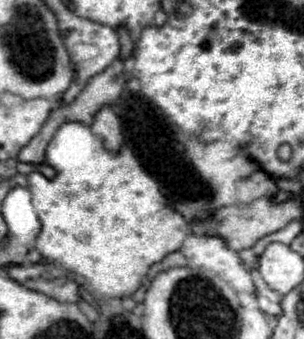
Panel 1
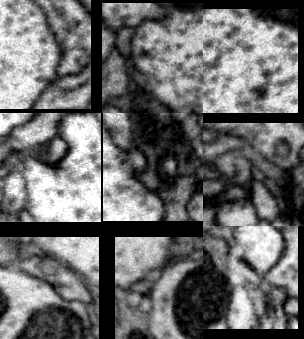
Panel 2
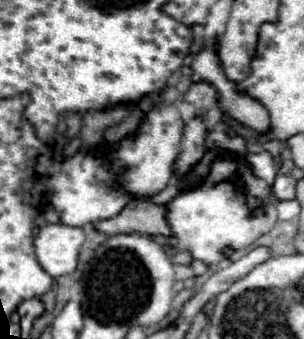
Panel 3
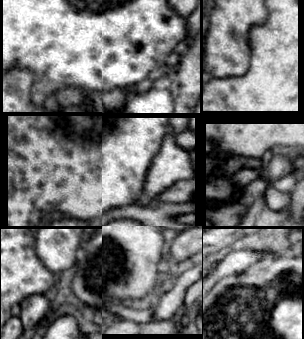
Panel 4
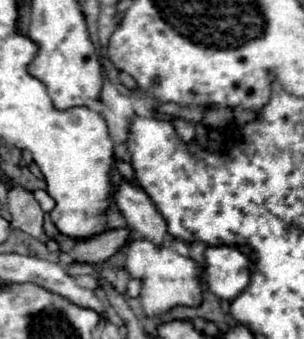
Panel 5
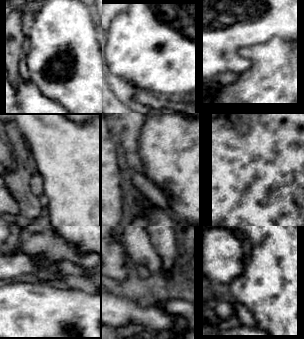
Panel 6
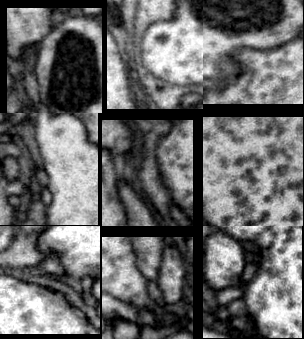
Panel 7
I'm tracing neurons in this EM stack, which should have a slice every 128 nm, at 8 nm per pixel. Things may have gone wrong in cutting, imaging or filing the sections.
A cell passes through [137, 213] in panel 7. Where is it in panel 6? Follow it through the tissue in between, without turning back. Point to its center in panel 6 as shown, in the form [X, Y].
[137, 240]

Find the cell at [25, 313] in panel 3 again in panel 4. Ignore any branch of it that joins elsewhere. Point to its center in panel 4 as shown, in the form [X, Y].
[33, 308]

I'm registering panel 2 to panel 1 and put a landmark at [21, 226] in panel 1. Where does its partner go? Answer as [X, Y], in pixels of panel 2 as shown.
[18, 201]

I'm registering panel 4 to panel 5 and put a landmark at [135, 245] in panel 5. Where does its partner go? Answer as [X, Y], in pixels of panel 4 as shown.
[152, 225]

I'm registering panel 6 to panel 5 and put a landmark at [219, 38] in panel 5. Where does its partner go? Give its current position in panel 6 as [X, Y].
[213, 16]

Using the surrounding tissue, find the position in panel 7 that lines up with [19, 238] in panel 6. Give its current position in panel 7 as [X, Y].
[26, 234]

